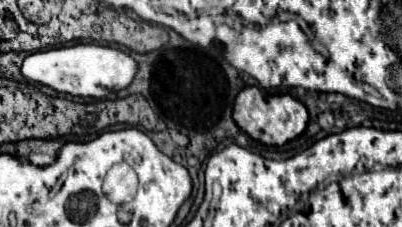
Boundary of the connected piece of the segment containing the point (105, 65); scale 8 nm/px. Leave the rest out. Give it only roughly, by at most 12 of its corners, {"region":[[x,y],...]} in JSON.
{"region":[[99,44],[29,54],[21,74],[97,100],[127,88],[137,62]]}

